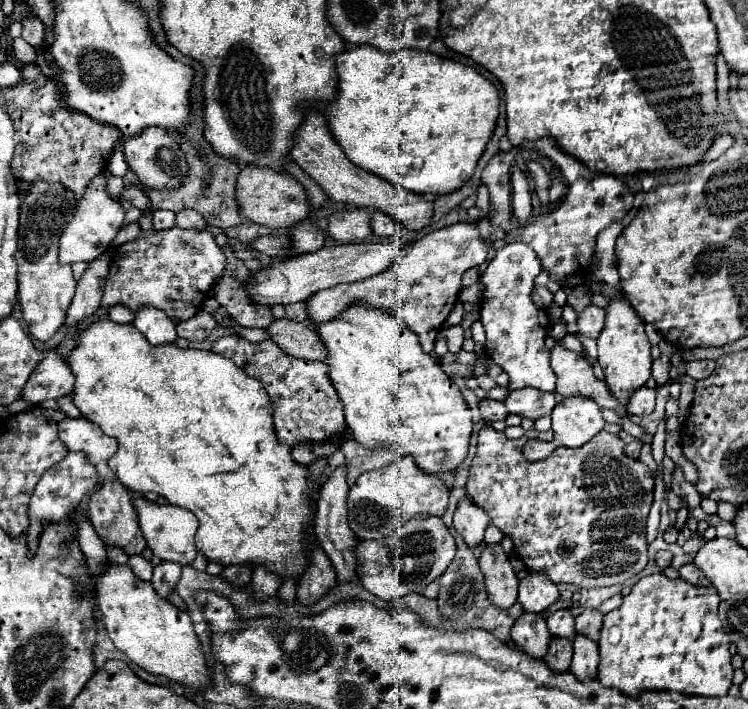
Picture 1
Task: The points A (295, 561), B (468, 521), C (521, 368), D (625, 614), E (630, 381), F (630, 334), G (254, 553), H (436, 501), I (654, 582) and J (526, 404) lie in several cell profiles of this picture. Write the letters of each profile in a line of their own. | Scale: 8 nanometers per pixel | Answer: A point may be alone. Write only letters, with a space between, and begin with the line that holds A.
A G
B
C
D I
E F
H
J

